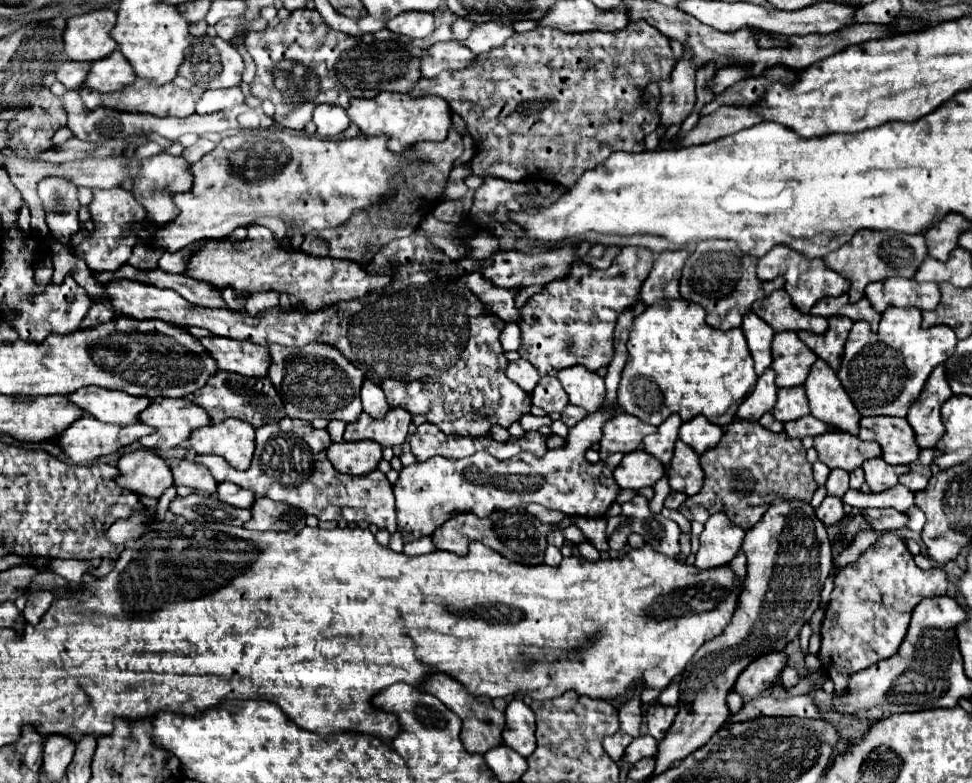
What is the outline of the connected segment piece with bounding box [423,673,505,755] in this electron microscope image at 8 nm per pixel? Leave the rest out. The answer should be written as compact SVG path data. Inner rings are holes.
M433 673L425 679L423 683L423 691L429 691L431 695L435 695L439 701L445 703L445 707L449 707L453 713L457 713L463 721L463 731L461 731L461 741L465 745L465 749L469 753L479 753L479 755L485 755L491 747L499 747L503 743L503 729L505 729L505 713L497 711L491 703L489 697L475 697L475 695L469 695L469 691L465 691L465 687L445 675L445 673Z

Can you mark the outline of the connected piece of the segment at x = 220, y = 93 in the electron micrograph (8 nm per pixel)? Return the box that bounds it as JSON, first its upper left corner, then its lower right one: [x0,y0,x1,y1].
[197,87,245,113]

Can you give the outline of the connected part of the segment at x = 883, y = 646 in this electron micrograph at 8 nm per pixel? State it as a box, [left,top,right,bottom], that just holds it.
[819,533,947,695]

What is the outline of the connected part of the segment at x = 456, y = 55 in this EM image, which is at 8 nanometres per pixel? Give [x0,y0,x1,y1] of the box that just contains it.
[421,41,473,77]

